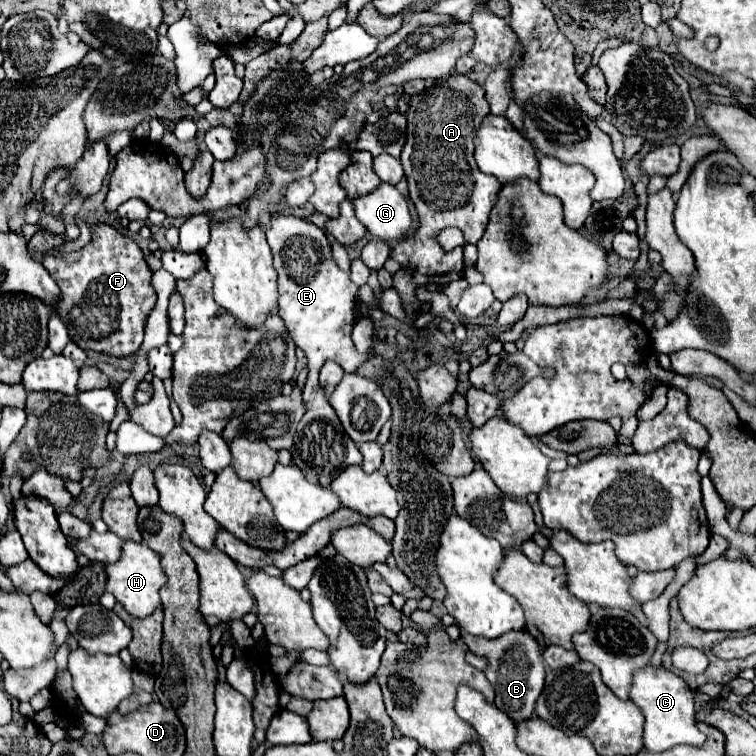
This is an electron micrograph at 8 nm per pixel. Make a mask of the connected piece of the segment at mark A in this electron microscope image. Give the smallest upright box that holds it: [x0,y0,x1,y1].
[392,75,500,317]

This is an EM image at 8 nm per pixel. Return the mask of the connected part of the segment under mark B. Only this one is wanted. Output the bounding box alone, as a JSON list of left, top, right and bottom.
[462,631,544,723]

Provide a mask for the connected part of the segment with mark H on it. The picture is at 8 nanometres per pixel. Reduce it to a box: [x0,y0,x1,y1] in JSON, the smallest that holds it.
[106,541,166,617]

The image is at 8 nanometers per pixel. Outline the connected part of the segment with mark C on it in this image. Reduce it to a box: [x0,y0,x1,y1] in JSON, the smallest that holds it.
[630,667,704,753]

